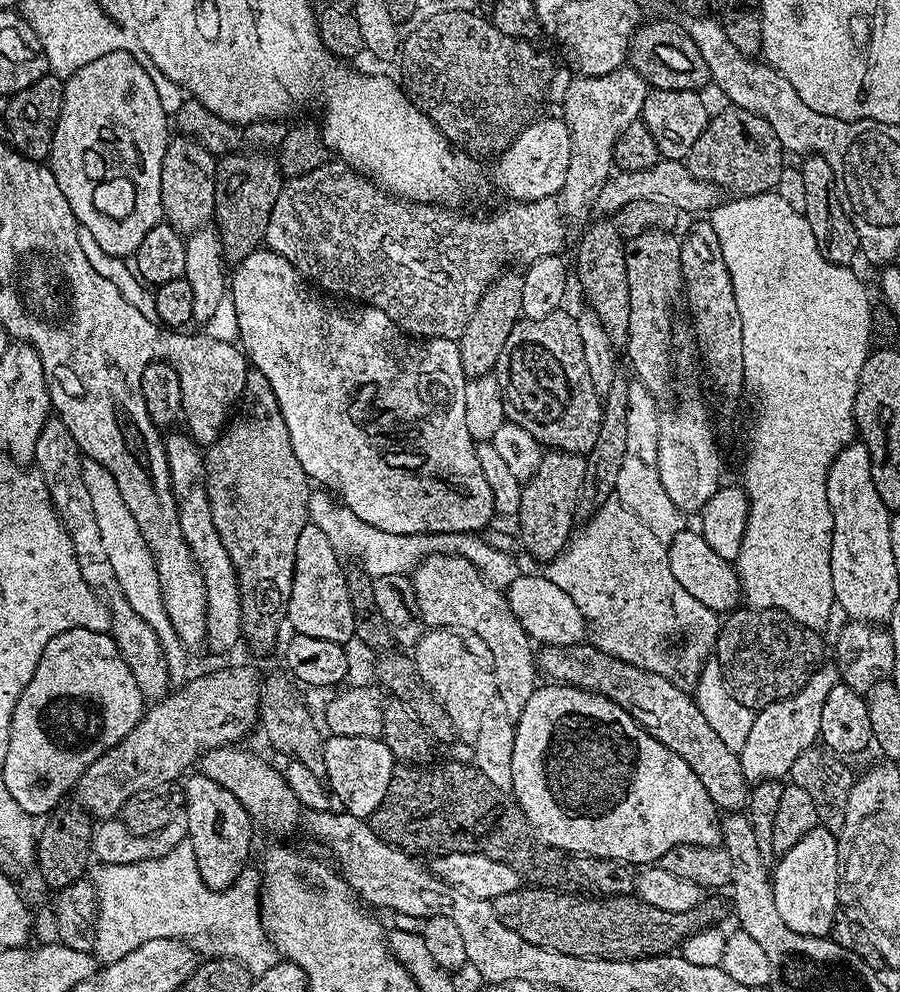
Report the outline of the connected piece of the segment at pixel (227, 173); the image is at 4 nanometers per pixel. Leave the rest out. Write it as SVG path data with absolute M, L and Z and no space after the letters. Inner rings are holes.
M263 151L234 152L219 157L216 166L214 227L220 234L225 261L239 262L246 258L246 254L261 247L266 226L270 222L270 210L274 210L274 202L278 202L278 194L285 183L277 161Z

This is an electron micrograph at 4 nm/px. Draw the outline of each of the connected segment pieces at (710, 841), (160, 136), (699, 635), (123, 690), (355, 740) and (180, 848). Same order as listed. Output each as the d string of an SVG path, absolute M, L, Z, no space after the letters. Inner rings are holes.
M555 682L544 686L538 686L534 690L534 694L530 694L530 702L526 702L526 706L522 710L520 716L515 717L516 733L514 734L514 762L512 763L512 787L510 789L511 795L514 797L520 809L526 814L528 824L532 827L536 834L536 839L542 841L543 844L548 845L549 848L557 848L560 852L567 852L575 854L581 852L579 855L584 858L599 858L601 860L619 860L625 866L648 866L653 862L658 862L662 858L662 854L666 854L666 850L670 850L674 846L682 846L689 844L690 846L717 846L721 843L720 839L720 821L722 819L721 813L718 811L716 804L710 798L710 794L706 794L706 786L702 786L702 782L698 782L698 774L694 774L694 770L690 770L690 766L686 766L686 762L682 762L682 758L678 754L674 754L674 750L670 750L666 746L662 746L662 742L658 742L653 738L645 728L633 718L629 712L622 710L622 706L618 706L613 700L607 700L606 697L600 695L598 692L588 692L585 688L569 688L561 686Z
M121 50L102 54L102 58L94 58L94 62L86 62L75 74L64 80L64 101L62 102L62 114L58 118L58 126L54 130L54 142L52 143L52 154L50 167L54 178L58 182L58 190L66 194L66 202L70 202L70 210L74 210L76 222L80 228L90 230L94 234L94 242L102 246L102 250L110 256L121 258L131 257L142 246L142 238L150 234L155 224L161 223L164 211L162 210L162 158L168 149L170 131L170 117L162 110L162 102L158 102L158 90L154 90L151 71L139 59L131 56L131 51Z
M615 498L606 501L580 529L559 556L543 565L542 574L574 598L574 606L582 610L595 647L647 672L675 678L681 685L695 685L720 633L722 620L717 612L698 602L698 598L691 596L678 583L678 578L674 578L665 541L654 538L642 521ZM675 636L684 636L684 649L677 656L667 648L668 640Z
M71 628L58 634L41 654L30 682L16 699L12 711L6 766L2 769L10 796L18 802L18 806L22 806L27 816L47 817L63 801L60 799L75 789L80 775L105 750L122 742L122 738L138 726L144 719L145 711L146 697L108 632Z
M329 735L324 741L324 757L326 784L339 807L352 816L372 817L386 798L394 767L394 757L384 741L374 736Z
M186 838L178 842L174 850L153 860L133 864L100 864L94 868L90 872L98 898L94 952L101 961L111 962L126 958L130 950L138 950L138 946L154 938L183 938L197 945L204 944L208 954L219 953L221 957L234 960L239 956L252 956L252 952L260 952L260 940L256 940L256 916L252 916L252 896L248 896L244 888L236 888L236 892L230 892L227 888L217 890L208 886L198 870L198 858L194 858L191 840ZM248 932L252 932L252 952L248 952Z

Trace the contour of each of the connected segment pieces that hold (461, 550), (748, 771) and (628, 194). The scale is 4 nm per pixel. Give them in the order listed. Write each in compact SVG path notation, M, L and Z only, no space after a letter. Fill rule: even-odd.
M313 490L308 499L308 519L309 523L312 523L329 539L330 544L334 546L334 550L339 553L341 559L345 561L354 560L359 562L363 567L361 568L365 575L371 576L373 579L378 577L384 577L386 574L400 574L405 575L415 571L417 565L421 561L425 560L428 556L437 555L457 555L463 556L467 561L471 562L482 574L482 578L489 585L501 590L506 590L512 585L517 578L522 574L521 568L519 569L514 557L510 552L504 552L497 549L491 541L488 541L485 537L478 535L477 533L464 533L464 532L436 532L429 533L423 532L422 534L389 534L384 530L378 530L377 527L370 527L366 522L362 522L361 519L356 518L356 515L349 507L346 507L342 502L337 499L331 500L328 496L329 493L324 490Z
M821 666L809 678L806 686L802 686L802 690L798 690L788 700L779 700L756 712L754 726L750 726L750 738L746 738L746 746L742 746L738 754L745 780L780 780L791 773L794 758L798 758L802 750L813 747L820 740L822 706L837 683L835 667Z
M661 158L656 165L650 166L649 169L634 170L633 172L620 170L609 176L608 181L600 187L600 193L596 196L594 208L595 211L600 211L597 213L599 213L601 217L608 218L619 208L635 200L654 200L657 204L666 204L669 208L679 210L681 213L684 211L700 212L696 214L708 214L711 213L712 209L715 208L717 204L721 203L722 192L717 185L697 178L684 160L666 160Z

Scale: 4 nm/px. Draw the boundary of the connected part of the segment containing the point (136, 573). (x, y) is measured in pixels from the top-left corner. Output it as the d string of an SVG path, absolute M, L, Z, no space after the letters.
M82 459L82 482L86 482L86 490L90 493L90 503L94 506L95 520L98 522L99 530L101 530L102 547L106 549L106 556L110 566L114 569L114 578L118 582L126 602L130 602L134 614L138 614L138 618L142 618L142 622L146 622L150 626L150 630L154 630L154 634L158 634L158 642L164 651L164 661L168 667L168 678L171 687L179 690L190 679L190 671L188 672L188 656L190 654L184 644L181 643L170 622L170 618L166 614L166 606L162 602L162 594L160 593L160 572L157 570L156 563L152 557L152 550L144 540L144 532L138 530L136 516L130 514L130 510L122 498L122 490L118 490L118 482L114 474L106 466L102 466L94 460Z

